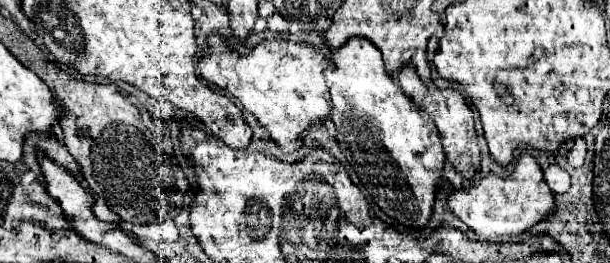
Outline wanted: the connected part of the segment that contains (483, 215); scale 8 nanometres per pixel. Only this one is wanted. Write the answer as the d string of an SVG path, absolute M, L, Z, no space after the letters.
M530 153L518 157L514 171L508 177L486 175L478 181L468 181L468 187L452 187L450 181L442 185L448 197L450 209L484 239L496 239L498 235L518 235L544 219L554 209L554 193L542 177L542 169Z

